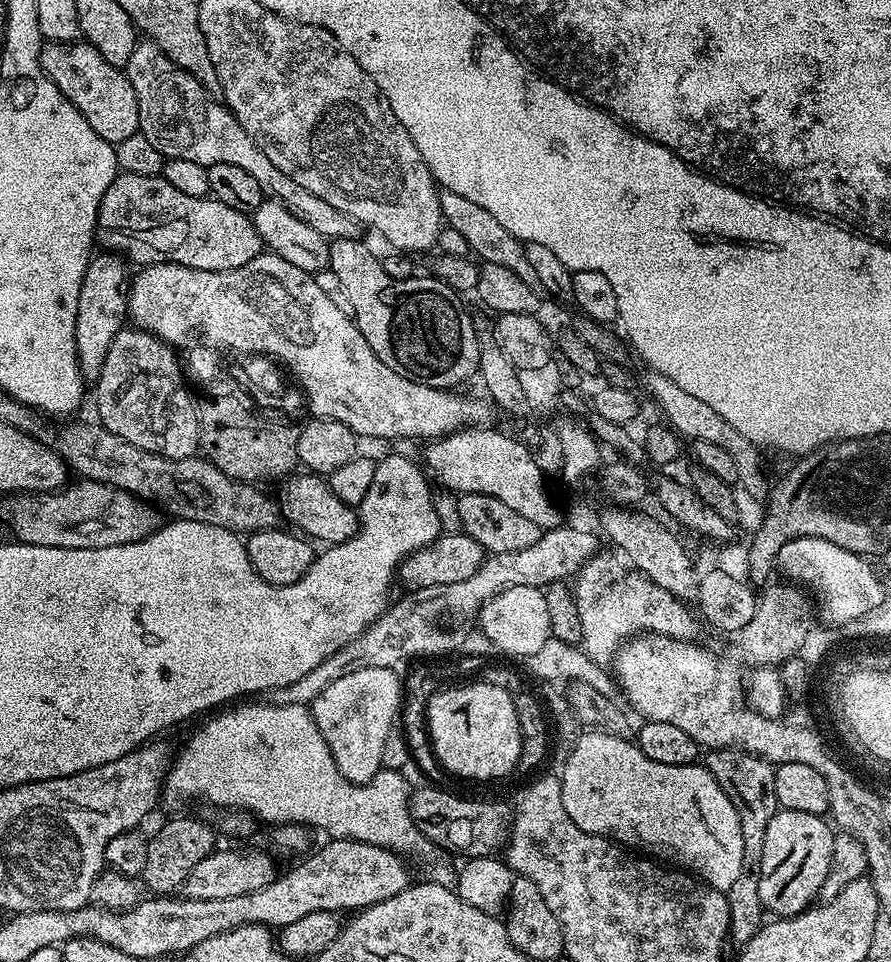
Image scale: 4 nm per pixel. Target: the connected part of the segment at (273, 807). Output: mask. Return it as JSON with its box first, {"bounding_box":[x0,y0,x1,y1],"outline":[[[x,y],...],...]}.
{"bounding_box":[162,702,458,888],"outline":[[[240,702],[224,710],[229,710],[229,712],[221,711],[219,714],[209,715],[207,719],[205,719],[209,720],[189,738],[188,745],[186,745],[181,752],[177,751],[175,753],[172,767],[168,770],[168,776],[162,782],[162,796],[165,801],[168,799],[172,804],[184,804],[188,799],[205,800],[206,803],[213,804],[214,807],[220,808],[219,810],[250,812],[261,821],[269,820],[269,825],[272,826],[278,824],[303,824],[305,826],[311,826],[313,829],[315,829],[314,827],[321,828],[322,831],[329,832],[327,834],[329,837],[338,840],[357,840],[358,842],[366,842],[367,844],[377,844],[383,848],[388,848],[391,852],[399,852],[400,855],[405,858],[411,858],[411,856],[413,856],[418,863],[424,864],[424,872],[428,875],[425,877],[427,877],[431,883],[437,884],[438,886],[446,886],[447,888],[452,888],[453,885],[455,885],[458,868],[455,863],[452,865],[453,857],[445,854],[441,849],[437,848],[436,845],[429,842],[422,834],[422,830],[418,830],[416,819],[412,816],[410,807],[410,787],[408,788],[407,782],[404,781],[405,773],[403,771],[394,768],[384,768],[370,782],[366,782],[365,784],[351,784],[338,770],[338,766],[330,754],[330,746],[326,746],[326,742],[314,722],[311,707],[302,704],[274,704],[271,702],[265,702],[265,704],[248,703],[252,702]]]}

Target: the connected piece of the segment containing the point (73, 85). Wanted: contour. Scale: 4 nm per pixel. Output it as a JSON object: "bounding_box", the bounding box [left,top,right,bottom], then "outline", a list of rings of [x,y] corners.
{"bounding_box":[40,42,139,146],"outline":[[[86,42],[45,43],[40,50],[40,65],[60,93],[80,111],[82,118],[94,126],[94,134],[114,146],[139,132],[138,98],[134,98],[134,86],[130,86],[127,71],[110,66],[94,46]]]}

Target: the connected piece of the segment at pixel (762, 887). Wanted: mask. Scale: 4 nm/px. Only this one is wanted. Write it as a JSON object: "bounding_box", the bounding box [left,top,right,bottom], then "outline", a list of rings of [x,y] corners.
{"bounding_box":[758,810,834,917],"outline":[[[778,810],[774,818],[770,818],[770,826],[766,826],[766,846],[762,846],[758,894],[773,917],[797,916],[819,897],[834,854],[833,835],[833,825],[824,816],[802,814],[798,810]]]}

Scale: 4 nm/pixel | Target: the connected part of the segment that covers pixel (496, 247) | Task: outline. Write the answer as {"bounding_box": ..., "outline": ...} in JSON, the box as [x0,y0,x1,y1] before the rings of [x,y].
{"bounding_box":[440,188,544,292],"outline":[[[445,188],[440,192],[440,214],[447,227],[460,231],[462,238],[466,238],[469,249],[473,253],[477,252],[475,255],[483,263],[506,266],[506,270],[518,274],[518,278],[522,278],[522,282],[526,282],[530,290],[544,292],[542,282],[538,282],[538,273],[526,259],[524,244],[514,234],[510,234],[510,230],[506,230],[506,226],[502,226],[502,222],[498,222],[498,218],[494,218],[490,210],[486,210],[486,206],[478,206],[478,202],[470,202],[470,198],[462,194],[454,194],[454,190]]]}

